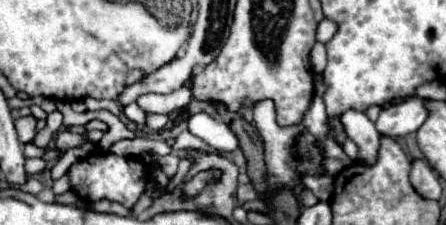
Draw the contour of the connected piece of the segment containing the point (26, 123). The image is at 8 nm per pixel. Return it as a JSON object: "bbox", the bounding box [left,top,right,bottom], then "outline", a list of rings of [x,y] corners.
{"bbox":[16,114,36,144],"outline":[[[32,114],[24,116],[24,118],[18,118],[16,120],[16,130],[18,130],[20,142],[24,142],[24,144],[32,142],[34,134],[36,134],[36,118]]]}

